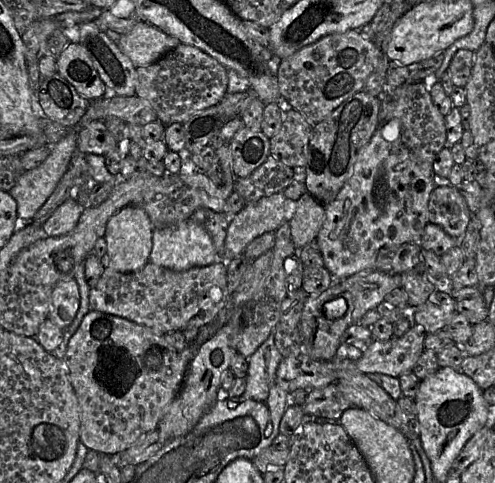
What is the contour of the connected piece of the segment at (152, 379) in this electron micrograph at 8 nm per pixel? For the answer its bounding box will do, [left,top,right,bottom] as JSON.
[62,310,195,454]

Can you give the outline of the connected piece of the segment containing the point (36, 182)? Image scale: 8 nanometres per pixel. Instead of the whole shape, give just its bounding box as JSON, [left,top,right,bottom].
[8,132,77,220]

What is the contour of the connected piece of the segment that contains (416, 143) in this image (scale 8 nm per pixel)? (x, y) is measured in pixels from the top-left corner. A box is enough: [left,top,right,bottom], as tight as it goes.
[379,82,451,164]

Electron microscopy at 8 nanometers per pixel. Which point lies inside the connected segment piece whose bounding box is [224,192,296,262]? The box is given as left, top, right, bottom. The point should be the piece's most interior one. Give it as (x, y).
(267, 214)

